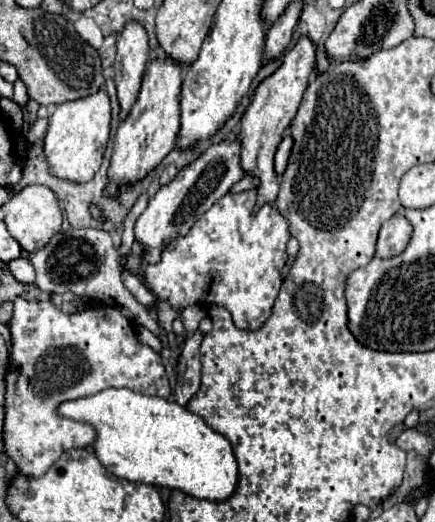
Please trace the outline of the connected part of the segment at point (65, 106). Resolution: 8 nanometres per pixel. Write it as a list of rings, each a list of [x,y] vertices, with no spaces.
[[[104,89],[90,97],[68,101],[56,107],[44,135],[44,153],[50,175],[68,179],[72,183],[86,183],[94,177],[94,173],[102,165],[102,157],[110,137],[110,113],[110,99]]]

